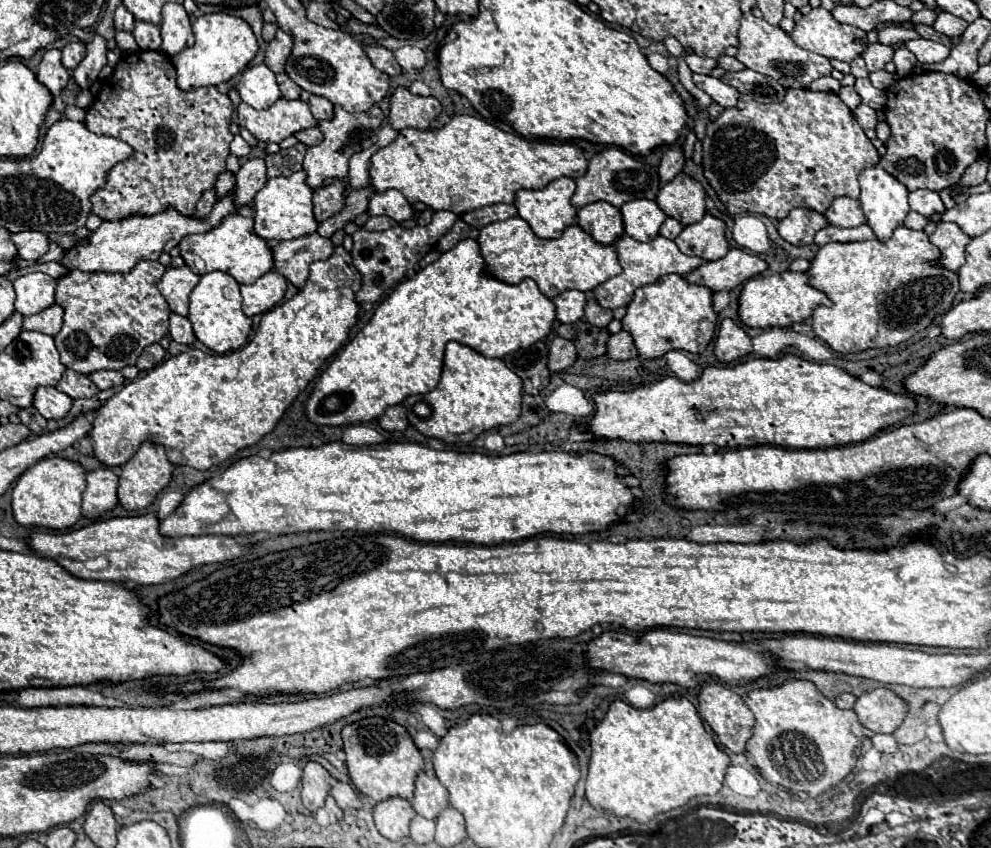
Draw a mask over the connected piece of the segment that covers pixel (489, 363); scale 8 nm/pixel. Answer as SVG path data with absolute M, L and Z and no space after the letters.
M449 342L437 388L427 394L409 396L403 406L407 408L409 422L421 434L445 442L469 442L489 428L513 424L521 414L521 396L523 382L503 360L487 358L465 344Z

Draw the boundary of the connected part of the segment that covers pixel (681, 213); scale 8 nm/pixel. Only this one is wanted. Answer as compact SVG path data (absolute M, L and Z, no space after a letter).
M677 174L671 182L667 182L657 194L659 208L679 220L681 224L689 226L699 222L705 216L705 190L701 182L687 174Z

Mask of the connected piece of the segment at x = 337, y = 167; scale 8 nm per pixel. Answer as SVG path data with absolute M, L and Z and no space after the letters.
M335 106L335 114L331 120L321 120L317 128L323 132L323 142L317 146L309 146L305 160L303 160L303 170L307 172L307 184L311 188L319 188L327 178L347 178L349 172L349 158L361 150L371 148L377 142L377 132L383 122L383 112L379 106L369 108L367 112L357 112L349 114L341 106Z

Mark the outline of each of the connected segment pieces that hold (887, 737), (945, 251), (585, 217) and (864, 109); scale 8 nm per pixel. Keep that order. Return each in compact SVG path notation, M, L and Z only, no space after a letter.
M873 734L871 742L873 742L873 746L875 746L877 750L881 750L881 752L895 752L895 750L899 748L897 740L895 740L891 734Z
M939 222L929 240L941 250L943 268L957 272L965 264L965 246L971 238L955 222Z
M593 202L579 208L577 224L601 244L615 242L625 228L619 208L611 206L609 202Z
M863 102L853 110L853 116L861 124L861 128L865 128L865 130L877 126L877 114L875 114L875 110L871 106L863 104Z

